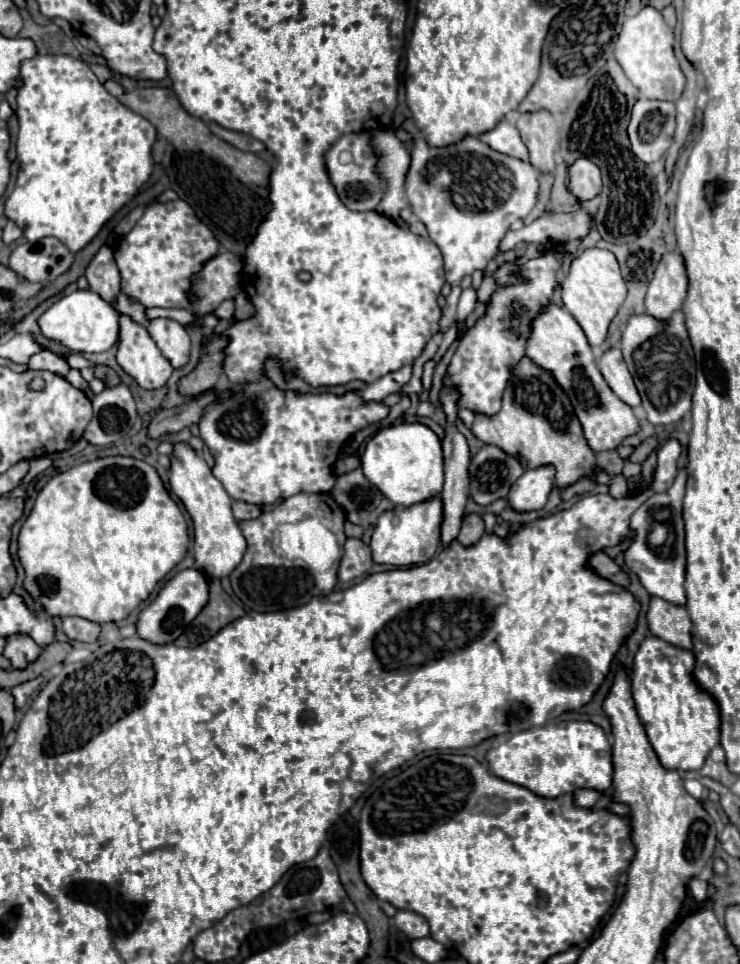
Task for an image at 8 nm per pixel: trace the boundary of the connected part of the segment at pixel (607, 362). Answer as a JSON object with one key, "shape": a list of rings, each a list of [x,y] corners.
{"shape":[[[606,349],[598,359],[598,369],[604,375],[606,383],[612,387],[612,391],[630,407],[640,405],[640,395],[636,391],[636,385],[632,381],[632,375],[624,363],[620,349]]]}

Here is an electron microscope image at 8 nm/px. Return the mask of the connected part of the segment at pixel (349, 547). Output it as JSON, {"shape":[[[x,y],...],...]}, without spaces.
{"shape":[[[348,539],[344,545],[344,557],[338,567],[338,579],[340,581],[352,581],[362,575],[366,575],[372,567],[372,555],[370,547],[364,545],[360,539]]]}

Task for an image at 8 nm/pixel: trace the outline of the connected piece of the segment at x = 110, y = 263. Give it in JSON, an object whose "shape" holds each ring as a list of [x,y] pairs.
{"shape":[[[108,245],[100,247],[100,251],[90,261],[86,269],[86,279],[90,283],[90,291],[98,293],[104,301],[114,305],[120,293],[120,273],[112,255],[112,249]]]}

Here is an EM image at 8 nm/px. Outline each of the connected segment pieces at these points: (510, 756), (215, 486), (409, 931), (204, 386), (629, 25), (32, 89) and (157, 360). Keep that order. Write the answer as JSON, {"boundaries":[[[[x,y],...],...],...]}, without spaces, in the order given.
{"boundaries":[[[[558,721],[544,727],[520,731],[512,735],[506,743],[500,743],[498,747],[492,747],[486,753],[486,761],[490,763],[490,769],[496,777],[522,785],[530,789],[532,793],[540,797],[560,797],[562,793],[572,793],[576,789],[594,789],[594,791],[606,791],[612,785],[612,747],[602,731],[602,727],[590,723],[590,721]]],[[[184,441],[174,443],[174,451],[170,455],[170,489],[184,503],[194,523],[196,569],[210,577],[230,575],[246,551],[246,539],[232,515],[230,495],[212,475],[212,469],[206,465],[206,461]]],[[[398,911],[394,917],[394,925],[406,933],[410,939],[420,939],[430,935],[430,927],[426,919],[414,911]]],[[[216,335],[206,347],[204,353],[200,355],[200,363],[196,365],[196,369],[180,379],[180,393],[186,397],[196,397],[202,391],[208,391],[210,387],[216,385],[220,373],[222,373],[222,349],[226,345],[226,339],[222,335]]],[[[644,7],[638,15],[628,17],[622,25],[618,41],[614,45],[616,61],[622,65],[624,73],[632,85],[648,99],[676,101],[684,89],[684,73],[674,55],[674,31],[666,25],[662,13],[654,7]]],[[[34,55],[20,65],[16,115],[20,121],[16,151],[20,171],[12,195],[4,203],[4,213],[34,243],[44,237],[56,237],[72,253],[84,249],[102,229],[102,225],[120,211],[144,185],[154,169],[152,145],[156,141],[154,125],[138,113],[124,107],[96,79],[90,67],[70,55]]],[[[120,315],[118,365],[144,389],[166,385],[172,375],[172,365],[162,357],[152,335],[128,315]]]]}

